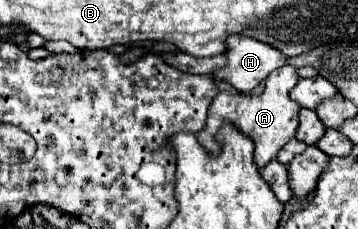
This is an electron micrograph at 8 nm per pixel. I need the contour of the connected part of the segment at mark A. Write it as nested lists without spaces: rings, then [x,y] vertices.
[[[284,65],[280,67],[278,71],[272,71],[270,73],[270,79],[266,81],[264,85],[264,91],[258,95],[258,93],[240,93],[240,95],[234,95],[234,93],[228,93],[228,91],[222,91],[214,97],[210,109],[208,109],[208,123],[206,123],[206,129],[202,129],[198,133],[198,141],[210,149],[210,153],[216,153],[218,151],[218,143],[214,141],[214,135],[218,131],[218,127],[228,119],[230,123],[238,125],[238,129],[242,129],[242,133],[246,133],[248,137],[252,137],[254,145],[256,145],[256,151],[254,151],[254,163],[258,167],[264,167],[268,161],[272,161],[278,151],[296,135],[296,129],[298,129],[298,111],[300,111],[300,105],[296,101],[290,99],[290,91],[296,87],[296,83],[300,81],[300,75],[296,71],[296,67],[292,65]]]

